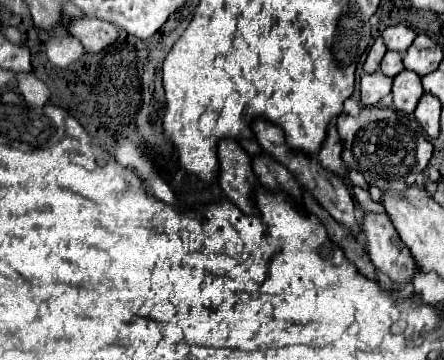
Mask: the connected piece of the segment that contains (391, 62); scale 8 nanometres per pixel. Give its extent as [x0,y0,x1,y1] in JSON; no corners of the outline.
[381,51,403,77]

